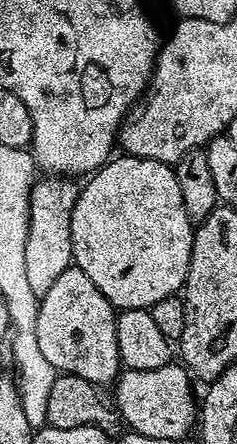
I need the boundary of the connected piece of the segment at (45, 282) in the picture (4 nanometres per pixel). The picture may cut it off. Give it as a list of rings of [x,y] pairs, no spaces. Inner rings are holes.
[[[43,175],[31,187],[29,235],[25,239],[25,272],[33,295],[42,299],[45,291],[66,269],[72,268],[71,220],[80,186],[72,178]]]

